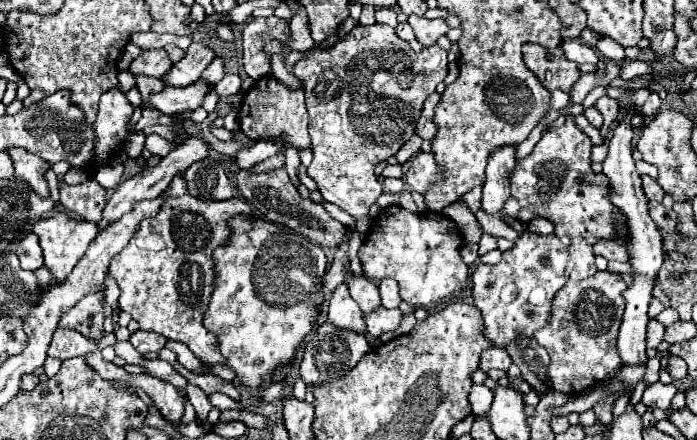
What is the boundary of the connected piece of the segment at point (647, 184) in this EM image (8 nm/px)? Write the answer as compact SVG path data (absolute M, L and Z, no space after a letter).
M642 176L642 188L644 188L644 194L648 196L648 200L658 200L658 202L664 200L664 190L656 184L654 178Z

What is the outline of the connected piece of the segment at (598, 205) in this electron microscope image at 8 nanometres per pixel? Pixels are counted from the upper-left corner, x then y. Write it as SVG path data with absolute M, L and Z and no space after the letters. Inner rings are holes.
M568 114L560 128L542 134L542 140L526 158L518 160L514 172L510 174L512 196L520 202L520 206L534 206L540 216L552 220L556 226L554 234L566 244L576 244L580 238L586 238L588 244L594 244L598 238L614 238L616 234L610 188L606 184L606 176L592 172L590 148L590 138L576 126L574 116ZM550 186L558 186L560 190L550 204L544 204L538 194Z

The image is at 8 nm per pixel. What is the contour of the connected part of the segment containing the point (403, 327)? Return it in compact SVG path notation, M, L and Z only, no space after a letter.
M410 312L410 314L404 314L400 322L400 328L398 328L398 330L394 330L394 336L399 337L402 336L402 334L408 334L408 332L412 332L412 328L416 326L416 323L417 320L414 318L414 312Z

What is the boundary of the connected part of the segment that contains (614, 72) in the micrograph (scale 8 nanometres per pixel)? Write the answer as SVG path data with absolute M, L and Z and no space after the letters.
M608 61L605 65L606 75L598 83L598 86L607 86L611 81L617 77L620 77L620 66L616 62Z

